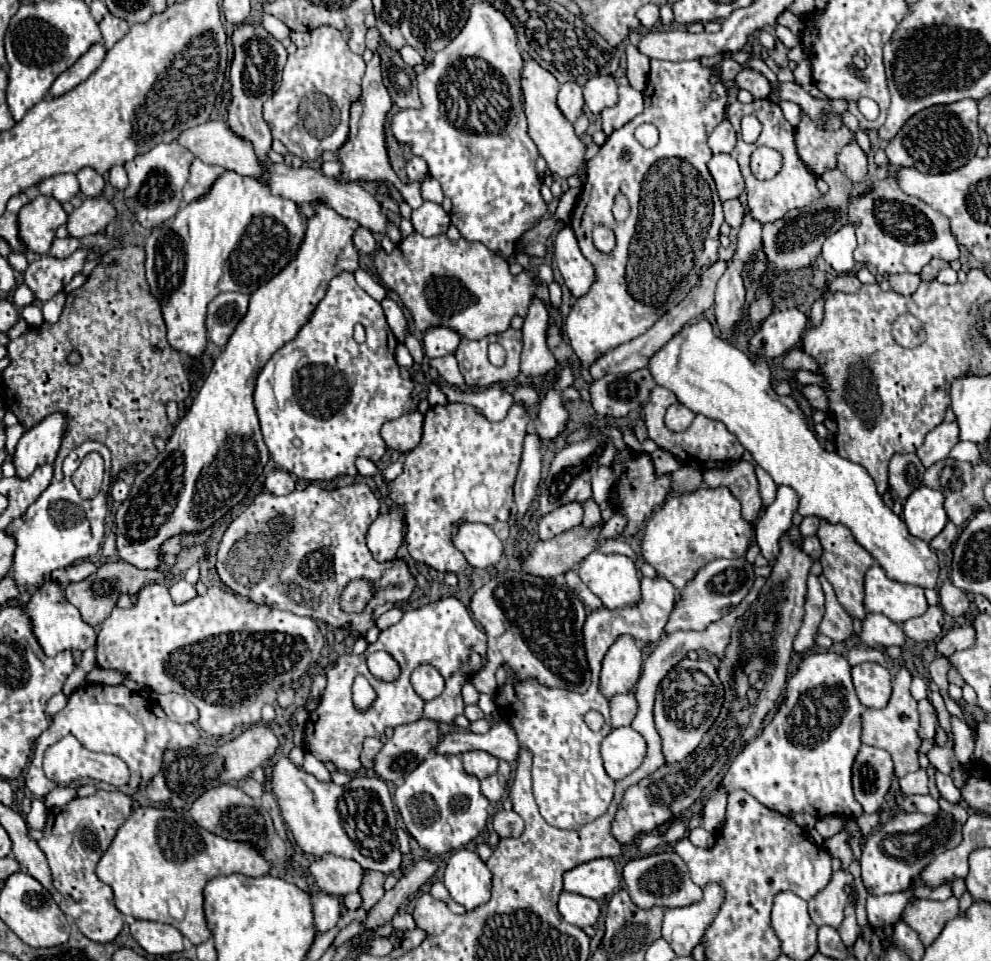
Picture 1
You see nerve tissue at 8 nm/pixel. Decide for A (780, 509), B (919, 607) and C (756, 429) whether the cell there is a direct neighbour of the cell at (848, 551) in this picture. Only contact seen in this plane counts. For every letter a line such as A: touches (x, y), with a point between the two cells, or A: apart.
A: apart
B: touches (864, 589)
C: touches (853, 537)

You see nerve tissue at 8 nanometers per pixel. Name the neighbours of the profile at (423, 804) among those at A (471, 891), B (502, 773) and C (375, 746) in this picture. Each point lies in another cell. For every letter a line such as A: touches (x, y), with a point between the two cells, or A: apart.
A: touches (457, 849)
B: touches (485, 795)
C: apart

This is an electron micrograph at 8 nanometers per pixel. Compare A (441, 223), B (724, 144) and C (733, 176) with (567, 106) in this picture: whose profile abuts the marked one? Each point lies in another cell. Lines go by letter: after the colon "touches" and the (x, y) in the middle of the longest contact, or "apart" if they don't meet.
A: apart
B: apart
C: apart

